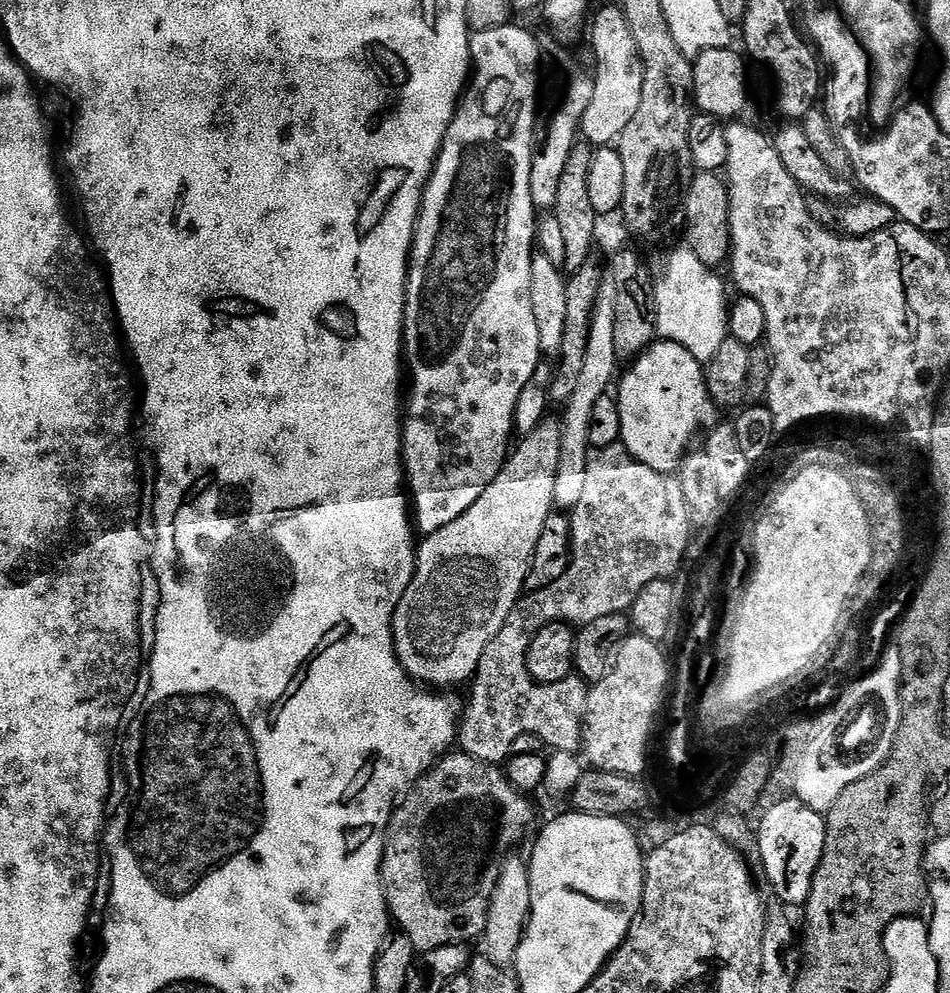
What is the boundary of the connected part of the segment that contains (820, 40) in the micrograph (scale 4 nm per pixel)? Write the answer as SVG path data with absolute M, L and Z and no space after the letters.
M816 8L802 20L802 28L807 39L814 45L823 67L826 69L826 83L822 92L822 111L828 115L833 129L852 128L860 115L865 115L870 104L870 61L866 50L858 42L855 34L845 24L839 11Z

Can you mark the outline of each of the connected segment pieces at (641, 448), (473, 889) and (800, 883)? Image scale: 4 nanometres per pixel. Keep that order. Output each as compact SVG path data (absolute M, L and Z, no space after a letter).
M660 338L631 361L629 368L632 369L625 376L623 373L618 380L618 403L622 414L620 444L638 462L650 466L650 470L675 473L689 451L688 443L695 438L696 431L703 424L712 426L718 420L718 405L708 393L708 384L704 380L705 365L697 361L685 346Z
M459 750L437 760L415 784L403 793L402 799L392 809L392 816L388 819L384 834L383 855L380 857L380 883L383 885L384 903L388 906L389 917L394 921L395 927L397 924L404 931L404 936L413 944L409 944L413 949L431 950L459 941L461 939L459 936L463 934L468 920L481 919L486 904L483 899L476 900L476 895L480 892L480 875L483 874L488 859L495 854L499 844L516 844L523 838L524 831L532 820L532 804L528 800L531 799L525 793L519 792L497 765L487 764Z
M797 798L780 800L764 812L758 824L756 840L760 844L760 861L764 876L772 888L788 904L807 905L812 889L812 878L824 853L828 821L825 813L816 812L811 804L803 804Z

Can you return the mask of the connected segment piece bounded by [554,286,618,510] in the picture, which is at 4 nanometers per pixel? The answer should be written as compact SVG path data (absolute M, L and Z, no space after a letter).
M612 286L601 287L596 306L592 311L592 324L589 326L589 342L586 360L579 376L578 386L568 400L562 415L562 458L558 464L558 478L554 478L554 505L560 510L571 510L582 498L582 485L586 482L586 466L590 455L590 413L594 402L602 398L613 387L617 379L616 364L618 357L614 346L614 322L616 321L616 289Z

